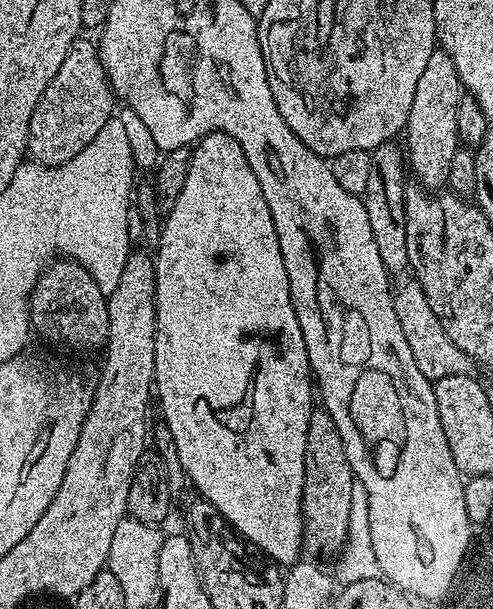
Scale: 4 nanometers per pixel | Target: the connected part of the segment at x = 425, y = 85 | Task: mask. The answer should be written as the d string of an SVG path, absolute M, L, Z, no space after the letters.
M437 47L433 55L429 55L425 71L417 82L417 92L413 95L413 107L409 110L405 130L405 157L410 172L415 172L414 178L418 184L432 191L448 184L453 153L461 146L457 131L457 103L461 103L464 95L465 90L453 59L445 50Z

